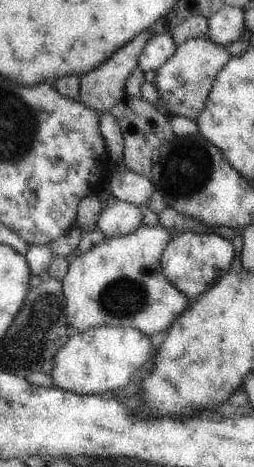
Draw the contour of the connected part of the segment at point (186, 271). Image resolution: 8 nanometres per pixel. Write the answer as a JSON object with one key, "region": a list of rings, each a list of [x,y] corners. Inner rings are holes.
{"region":[[[186,230],[172,236],[161,256],[161,267],[166,278],[189,299],[197,300],[206,291],[215,286],[220,278],[230,272],[234,262],[234,246],[229,241],[214,233],[200,235]]]}

